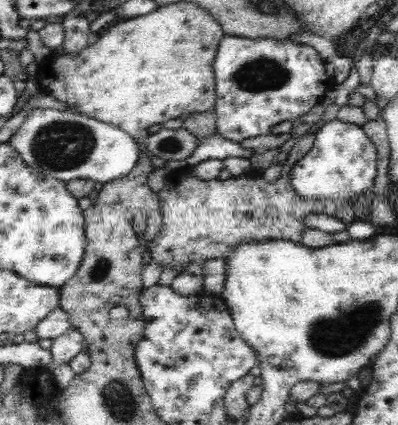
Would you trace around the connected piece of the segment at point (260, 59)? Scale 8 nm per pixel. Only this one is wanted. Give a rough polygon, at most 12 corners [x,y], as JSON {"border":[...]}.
{"border":[[225,35],[216,128],[269,135],[336,82],[309,45]]}

